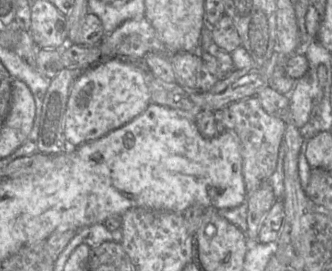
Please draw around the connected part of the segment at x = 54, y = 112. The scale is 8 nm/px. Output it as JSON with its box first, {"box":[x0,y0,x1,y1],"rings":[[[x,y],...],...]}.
{"box":[38,68,83,155],"rings":[[[63,68],[51,79],[42,104],[38,152],[56,155],[69,148],[64,135],[65,113],[71,86],[83,71]]]}

